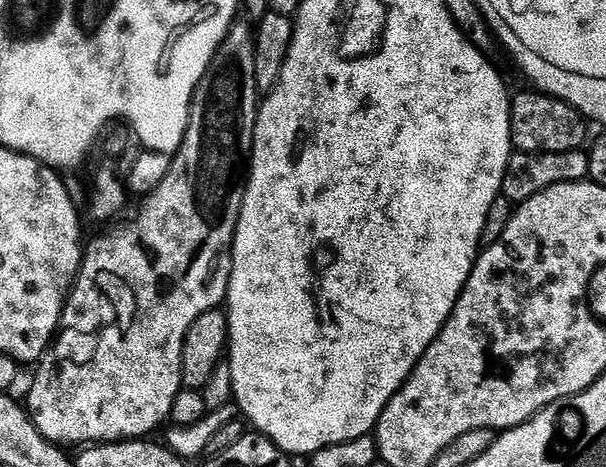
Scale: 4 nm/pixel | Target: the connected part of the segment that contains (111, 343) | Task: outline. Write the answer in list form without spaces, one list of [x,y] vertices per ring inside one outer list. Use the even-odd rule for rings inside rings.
[[[235,21],[226,33],[226,39],[220,44],[218,54],[212,60],[208,72],[202,77],[198,91],[194,93],[194,103],[190,105],[190,119],[184,140],[177,154],[173,155],[170,173],[160,180],[160,184],[145,195],[146,203],[142,206],[142,215],[135,222],[114,230],[111,234],[102,234],[94,243],[84,250],[82,267],[78,279],[72,283],[70,297],[62,310],[62,325],[50,347],[37,363],[38,375],[30,386],[30,395],[24,398],[24,405],[30,419],[36,424],[38,431],[45,438],[63,448],[85,448],[91,444],[103,442],[124,442],[142,440],[163,421],[169,419],[172,404],[176,396],[184,388],[182,384],[182,357],[184,356],[184,340],[188,336],[188,328],[196,324],[196,320],[204,312],[219,309],[226,301],[226,290],[230,287],[230,273],[234,267],[234,237],[240,220],[240,208],[244,204],[246,184],[250,177],[250,160],[254,156],[254,133],[260,105],[260,91],[256,80],[257,44],[255,27],[249,21]]]

